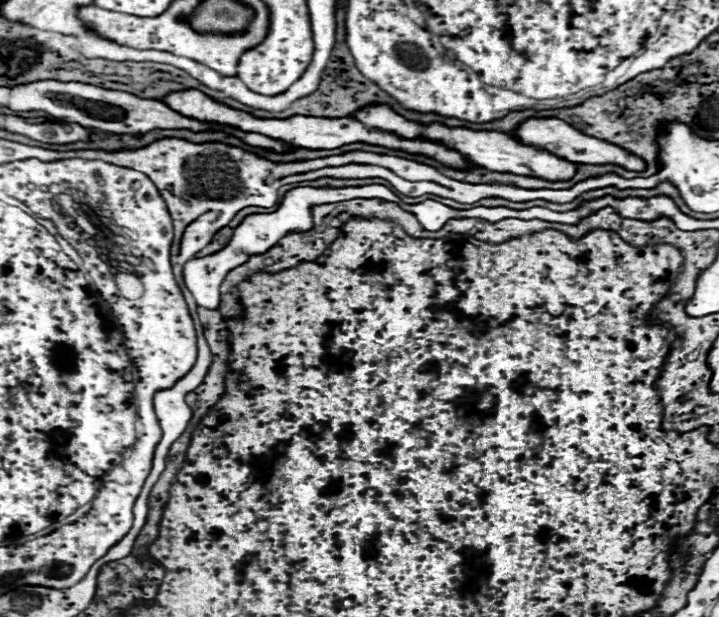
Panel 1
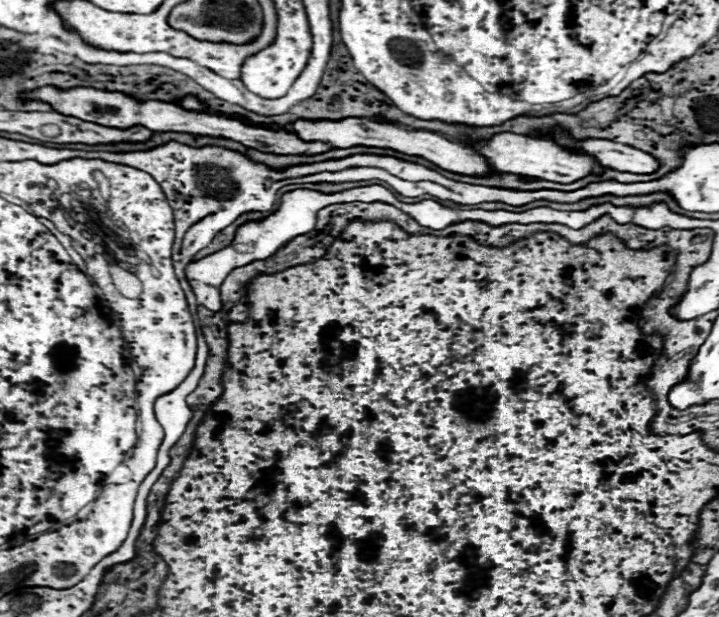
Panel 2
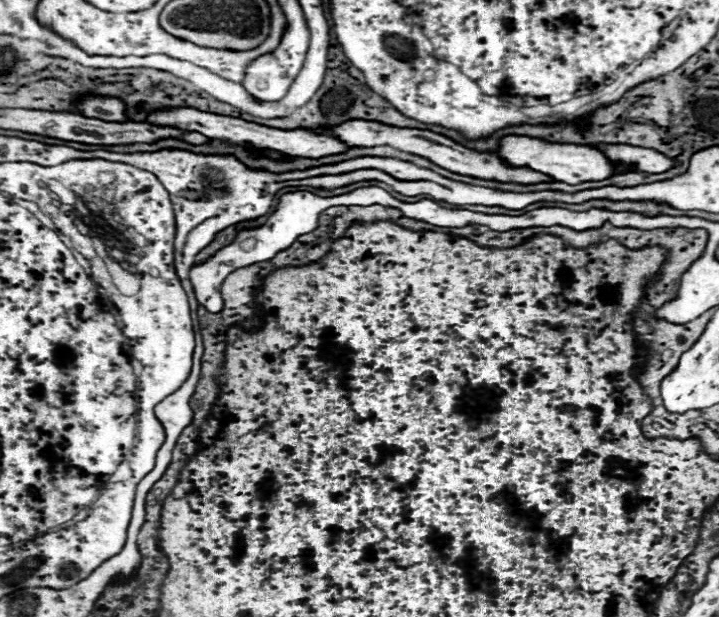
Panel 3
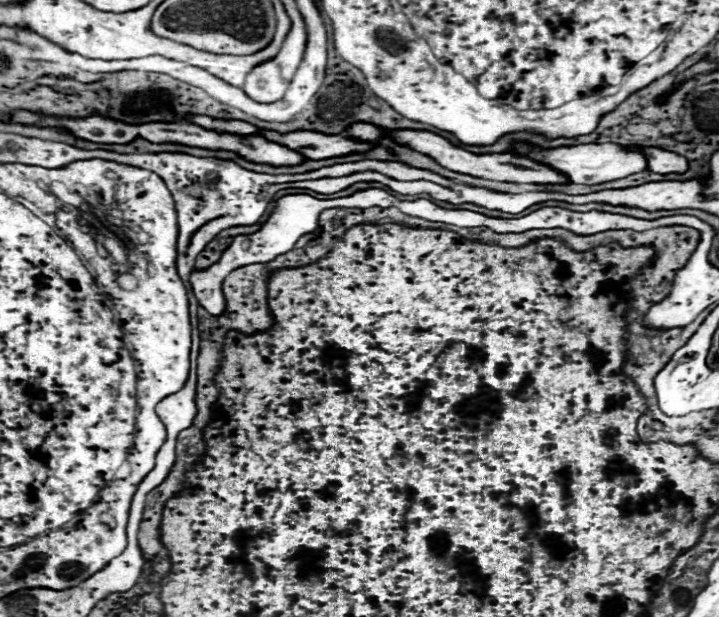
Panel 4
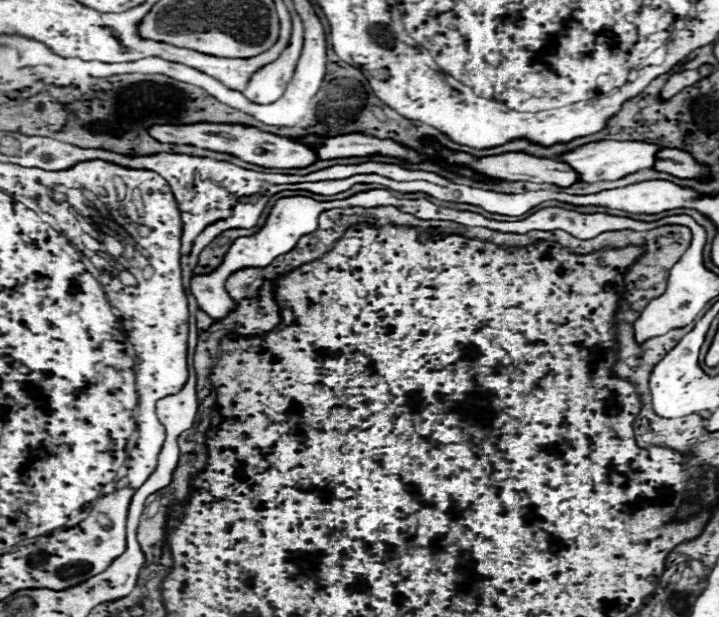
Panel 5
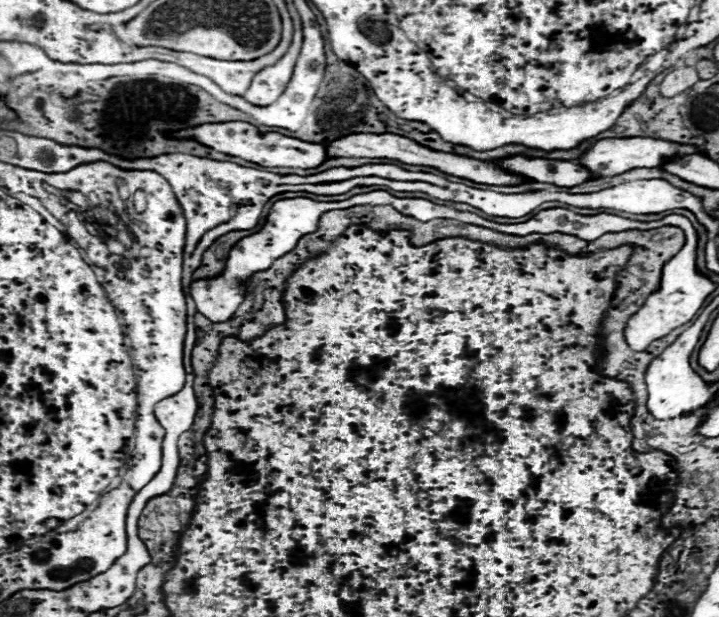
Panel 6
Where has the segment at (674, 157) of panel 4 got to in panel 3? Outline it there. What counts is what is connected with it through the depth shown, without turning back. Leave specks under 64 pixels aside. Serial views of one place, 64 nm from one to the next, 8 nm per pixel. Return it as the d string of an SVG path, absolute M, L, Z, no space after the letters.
M596 144L602 148L602 152L612 160L622 160L624 164L634 164L634 172L648 172L648 174L662 174L670 170L676 162L668 156L662 156L660 152L654 152L650 148L634 148L626 144Z

